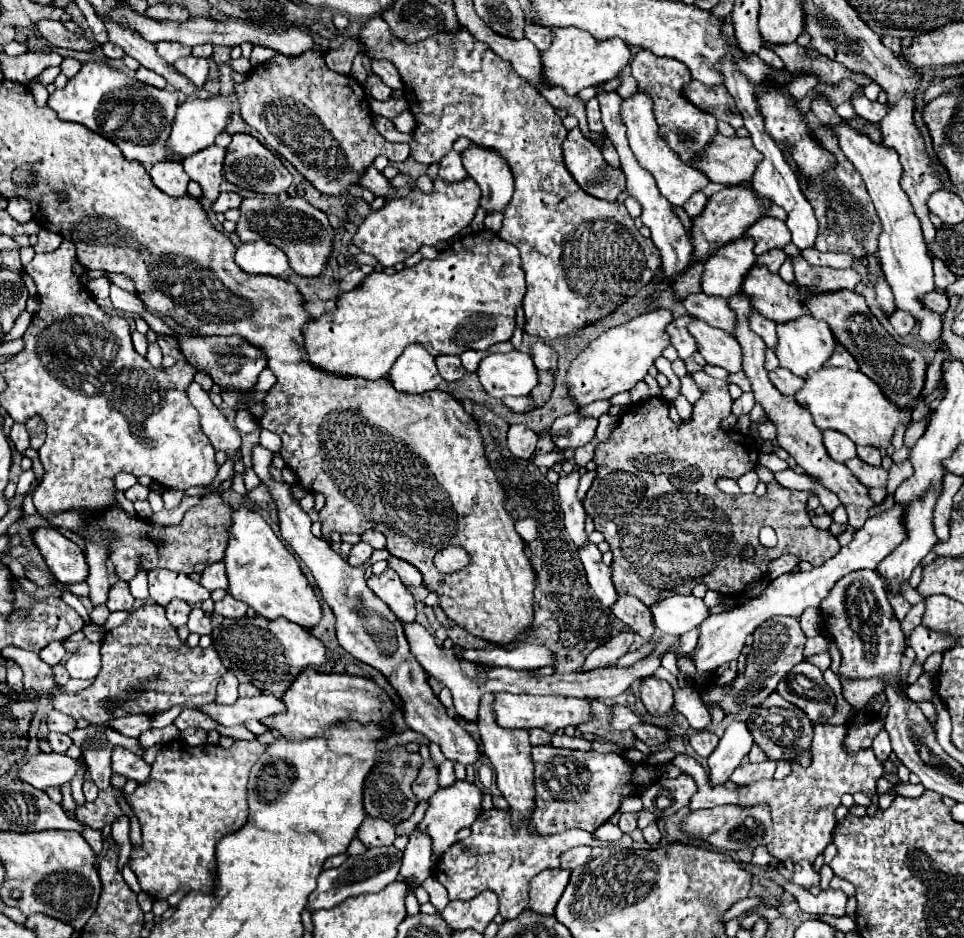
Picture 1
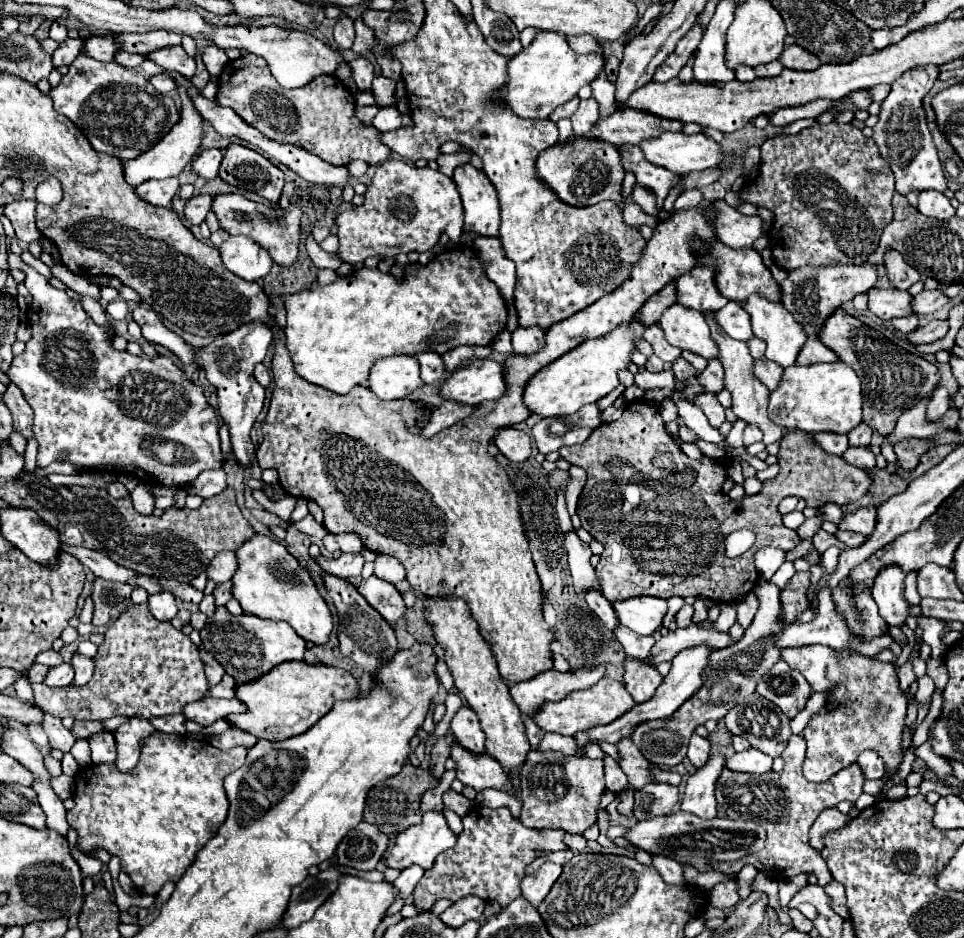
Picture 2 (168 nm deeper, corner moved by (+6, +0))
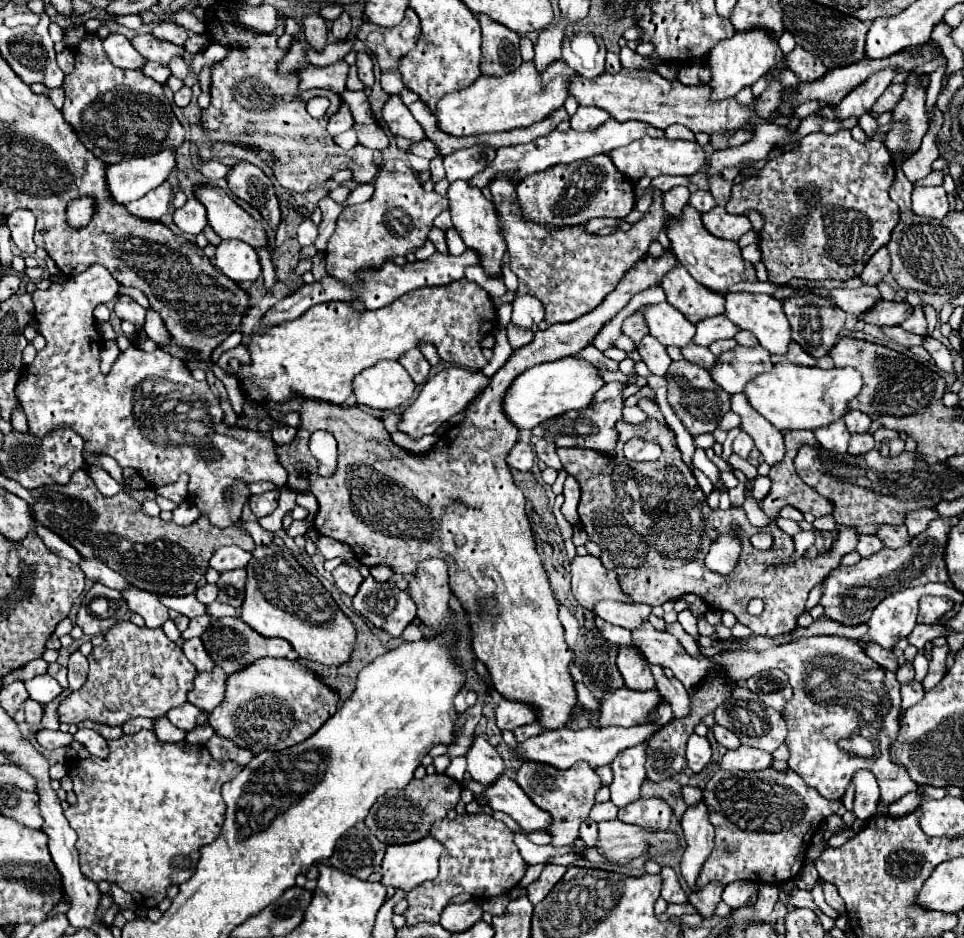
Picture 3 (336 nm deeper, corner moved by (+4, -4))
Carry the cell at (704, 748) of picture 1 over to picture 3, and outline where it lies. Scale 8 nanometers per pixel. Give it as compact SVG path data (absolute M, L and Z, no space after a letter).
M693 734L687 742L687 766L699 774L703 772L711 762L711 746L709 746L709 740L703 738L703 736L697 736Z

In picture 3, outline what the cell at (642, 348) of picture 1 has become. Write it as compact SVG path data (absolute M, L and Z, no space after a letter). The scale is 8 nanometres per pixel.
M567 356L555 362L539 364L529 368L511 384L507 390L503 408L509 420L519 428L533 430L537 424L549 420L551 416L559 416L569 410L583 410L587 404L591 404L595 392L601 388L603 378L599 374L599 368L587 362L581 356Z

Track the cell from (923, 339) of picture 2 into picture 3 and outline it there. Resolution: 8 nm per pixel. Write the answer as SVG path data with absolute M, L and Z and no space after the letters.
M893 326L893 328L883 328L883 332L885 332L885 334L889 336L889 338L893 338L895 342L903 344L903 346L921 346L921 344L923 344L923 340L927 338L927 336L911 334L911 332L903 330L901 326Z

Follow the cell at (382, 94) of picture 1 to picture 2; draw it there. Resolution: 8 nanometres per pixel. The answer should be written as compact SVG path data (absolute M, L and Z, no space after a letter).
M355 58L349 62L351 66L351 72L353 72L353 80L357 84L359 90L369 90L371 88L371 82L375 78L373 74L373 64L367 60L367 58Z

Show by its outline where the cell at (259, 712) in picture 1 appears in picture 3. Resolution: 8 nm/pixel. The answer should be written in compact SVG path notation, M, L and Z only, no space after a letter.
M187 702L187 704L183 704L183 706L177 706L177 708L171 708L169 712L167 712L167 718L171 720L171 724L175 724L177 728L181 728L181 730L193 730L195 726L197 726L197 718L203 714L203 710L201 708L197 708L197 706L193 706L191 702Z

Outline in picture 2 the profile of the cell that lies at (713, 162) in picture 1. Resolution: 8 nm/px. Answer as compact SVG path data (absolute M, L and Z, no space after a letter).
M663 132L657 138L649 138L649 140L639 142L639 148L641 148L647 162L663 166L663 168L667 168L675 174L689 174L689 172L695 172L695 170L707 170L707 168L719 166L723 160L731 158L729 154L725 154L721 150L721 146L717 142L709 140L703 134L685 136L683 132Z

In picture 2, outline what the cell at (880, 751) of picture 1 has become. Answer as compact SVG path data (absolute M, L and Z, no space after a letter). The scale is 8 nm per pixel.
M863 752L857 758L857 764L859 764L865 780L879 780L885 772L885 768L881 764L881 756L877 756L877 752Z

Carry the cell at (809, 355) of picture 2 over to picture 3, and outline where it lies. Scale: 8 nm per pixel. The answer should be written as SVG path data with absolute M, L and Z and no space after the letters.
M795 342L789 344L787 360L793 364L799 364L799 366L817 366L817 360L813 356L807 356L807 352L803 352L803 348L799 348L799 344L795 344Z

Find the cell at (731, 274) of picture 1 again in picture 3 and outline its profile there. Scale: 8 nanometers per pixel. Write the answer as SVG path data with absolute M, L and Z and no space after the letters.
M683 266L673 268L661 282L667 302L685 314L687 320L699 322L703 318L711 318L723 314L723 294L711 292L701 286Z

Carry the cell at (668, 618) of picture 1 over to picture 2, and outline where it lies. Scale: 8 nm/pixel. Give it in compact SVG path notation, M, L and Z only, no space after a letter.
M653 596L617 600L611 602L611 606L617 614L619 624L643 636L653 634L667 614L667 602L663 598L653 598Z

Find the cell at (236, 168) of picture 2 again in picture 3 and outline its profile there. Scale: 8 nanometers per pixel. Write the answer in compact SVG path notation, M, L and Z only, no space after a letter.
M239 162L231 168L227 184L237 198L243 198L251 206L255 206L273 228L279 226L281 210L273 188L273 180L261 168L251 162Z

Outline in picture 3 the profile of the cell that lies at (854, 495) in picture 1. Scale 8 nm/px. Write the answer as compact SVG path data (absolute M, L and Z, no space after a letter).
M879 524L875 536L883 542L885 548L901 548L909 542L909 534L907 534L907 528L903 524L895 526L895 528L891 528L891 524L887 524L887 526Z

